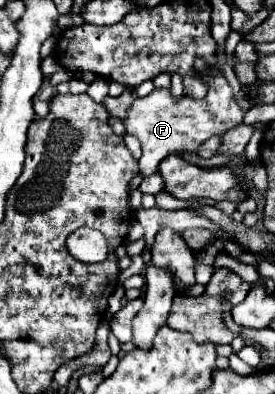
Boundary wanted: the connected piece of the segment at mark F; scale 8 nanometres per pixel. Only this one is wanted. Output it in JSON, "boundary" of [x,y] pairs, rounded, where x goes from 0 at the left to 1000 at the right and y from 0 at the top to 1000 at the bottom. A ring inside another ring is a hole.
{"boundary":[[[778,170],[749,190],[749,206],[764,206],[764,236],[735,256],[669,246],[640,261],[611,226],[560,226],[538,246],[495,251],[487,266],[473,266],[465,292],[444,312],[458,322],[458,338],[487,343],[516,368],[516,404],[509,404],[516,449],[567,439],[582,409],[604,404],[618,388],[633,393],[713,388],[720,373],[771,343],[815,343],[829,327],[880,312],[895,287],[858,266],[844,226],[815,201],[815,190]]]}

